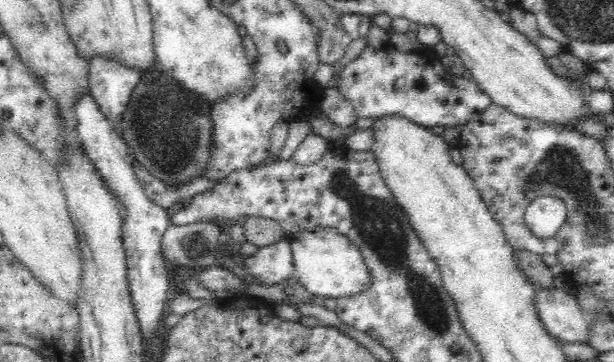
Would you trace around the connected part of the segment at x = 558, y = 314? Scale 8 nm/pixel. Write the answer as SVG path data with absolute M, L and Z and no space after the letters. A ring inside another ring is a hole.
M535 287L534 304L549 335L563 342L587 342L588 320L576 296L556 287Z

